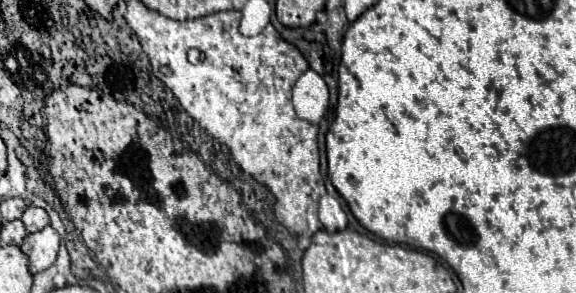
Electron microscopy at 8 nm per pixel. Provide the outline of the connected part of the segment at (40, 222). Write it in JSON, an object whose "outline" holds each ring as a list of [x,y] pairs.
{"outline":[[[30,205],[22,215],[22,223],[24,223],[28,233],[36,233],[36,231],[42,231],[50,223],[50,219],[48,219],[48,213],[44,209]]]}

